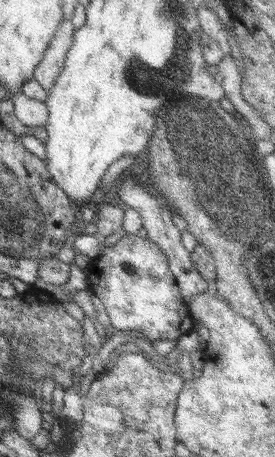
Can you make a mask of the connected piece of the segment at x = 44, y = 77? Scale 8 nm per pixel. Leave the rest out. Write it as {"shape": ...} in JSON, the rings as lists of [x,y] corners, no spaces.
{"shape":[[[62,19],[42,56],[42,60],[34,68],[33,80],[37,81],[44,89],[49,90],[62,71],[68,48],[72,45],[73,31],[71,20]]]}

